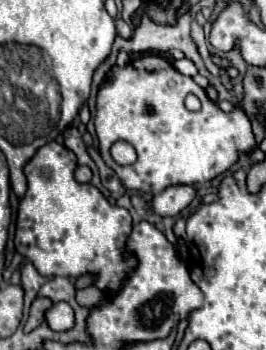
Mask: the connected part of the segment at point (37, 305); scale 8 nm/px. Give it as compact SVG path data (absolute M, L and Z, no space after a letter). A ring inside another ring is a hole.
M42 296L32 302L32 306L30 306L30 318L28 318L28 322L24 324L24 332L26 332L26 334L46 322L44 314L46 314L46 310L48 310L50 306L52 306L52 302L50 302L48 298L42 298Z

